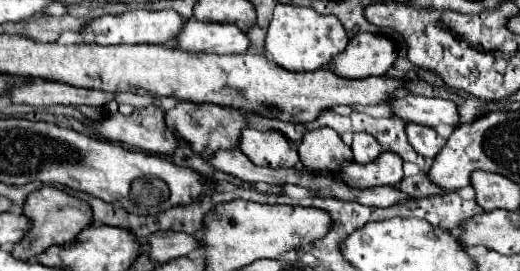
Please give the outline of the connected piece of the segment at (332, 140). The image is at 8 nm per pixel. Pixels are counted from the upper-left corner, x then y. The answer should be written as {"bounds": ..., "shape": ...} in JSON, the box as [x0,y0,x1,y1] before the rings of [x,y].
{"bounds":[298,129,352,171],"shape":[[[330,129],[308,131],[298,147],[300,161],[308,171],[334,171],[342,161],[352,161],[352,149],[342,143],[340,135]]]}

